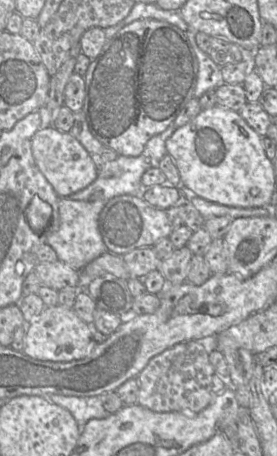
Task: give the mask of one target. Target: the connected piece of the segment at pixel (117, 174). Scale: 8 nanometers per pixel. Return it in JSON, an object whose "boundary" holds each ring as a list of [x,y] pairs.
{"boundary":[[[173,124],[169,125],[162,133],[148,140],[144,150],[137,157],[118,155],[115,160],[105,162],[94,182],[67,198],[60,197],[59,228],[46,239],[46,243],[55,250],[59,261],[81,271],[88,263],[107,252],[98,224],[102,209],[114,197],[141,195],[144,189],[141,184],[143,173],[159,166],[161,159],[167,154],[166,141],[175,130]]]}

